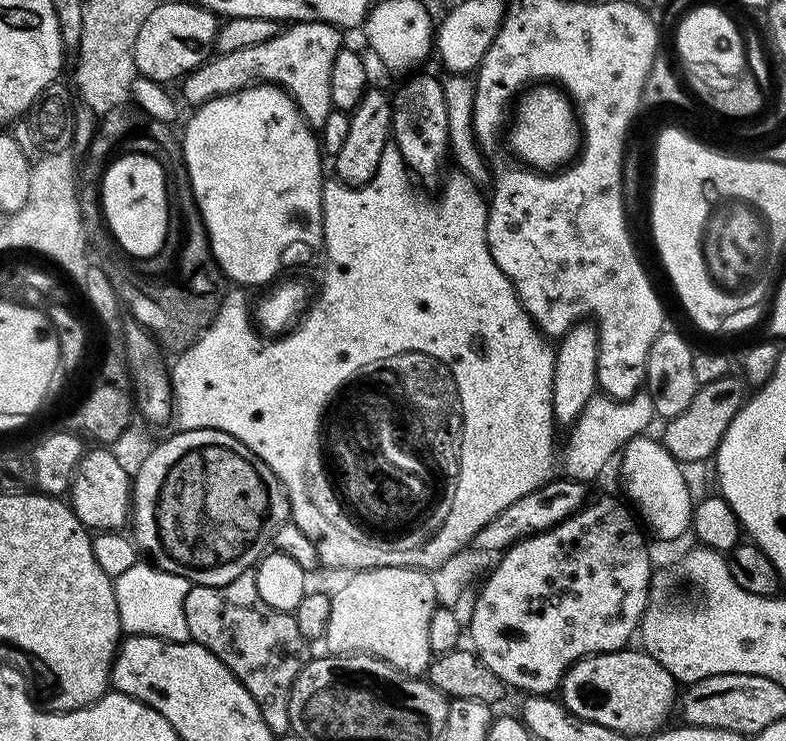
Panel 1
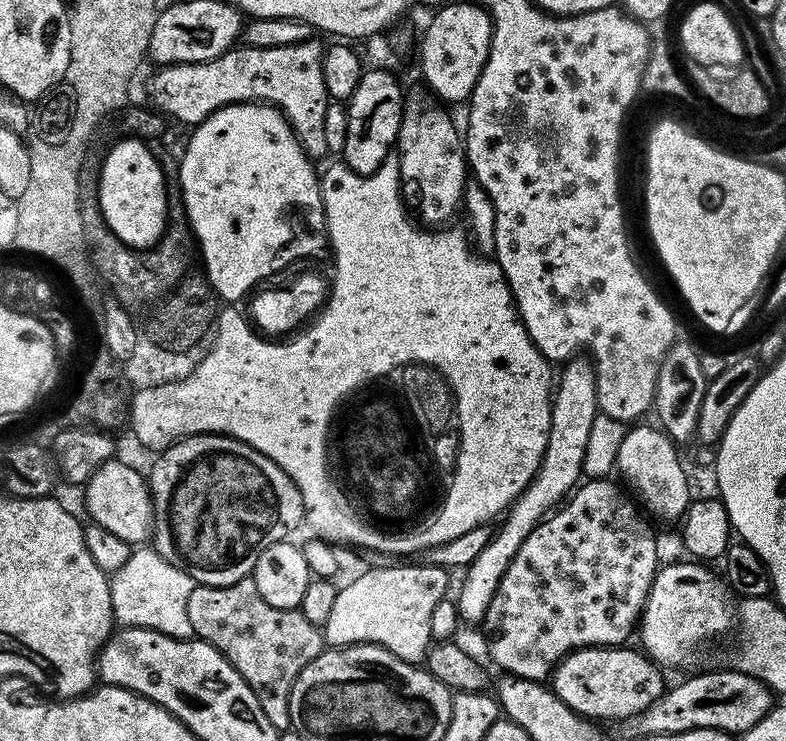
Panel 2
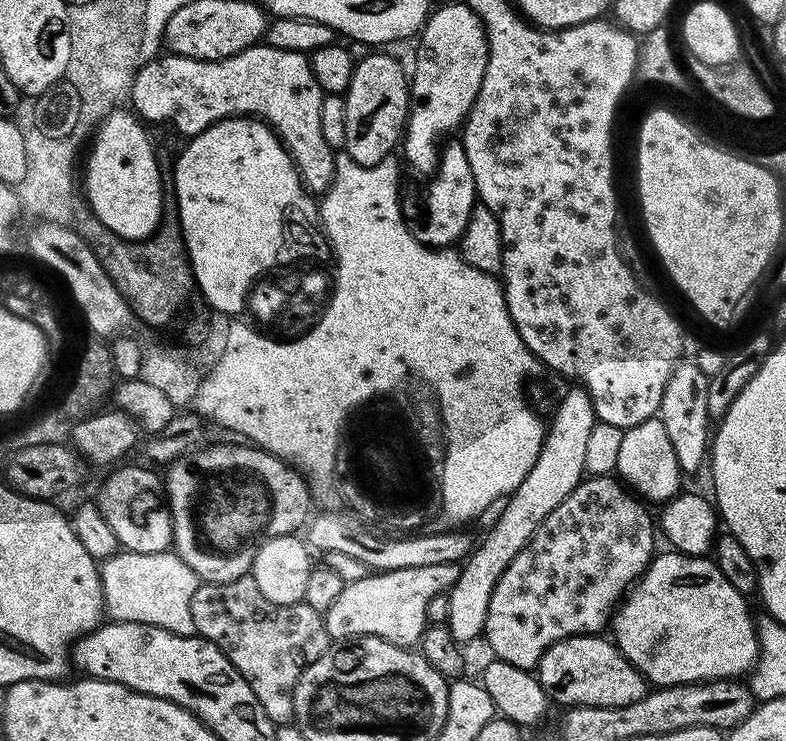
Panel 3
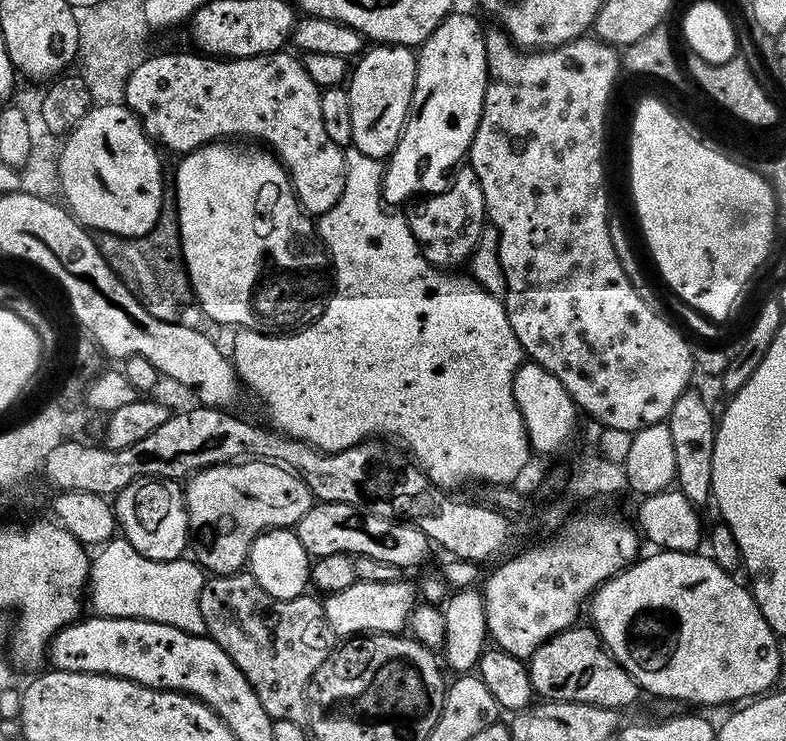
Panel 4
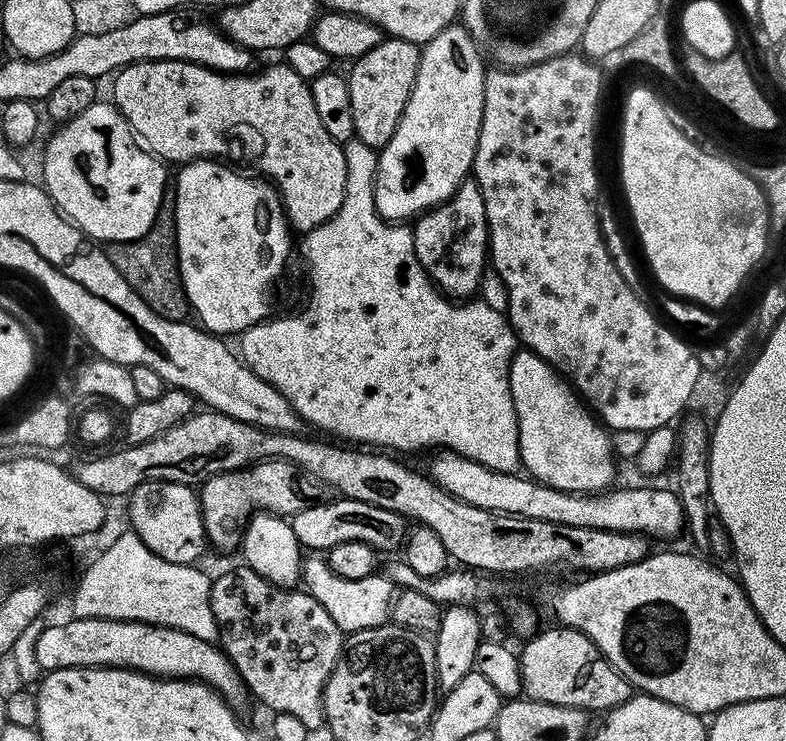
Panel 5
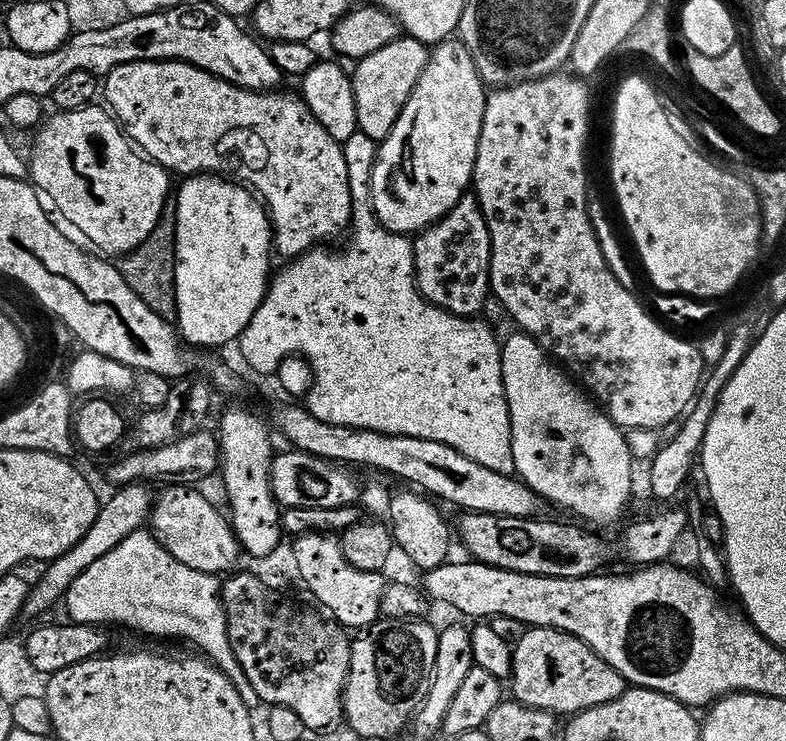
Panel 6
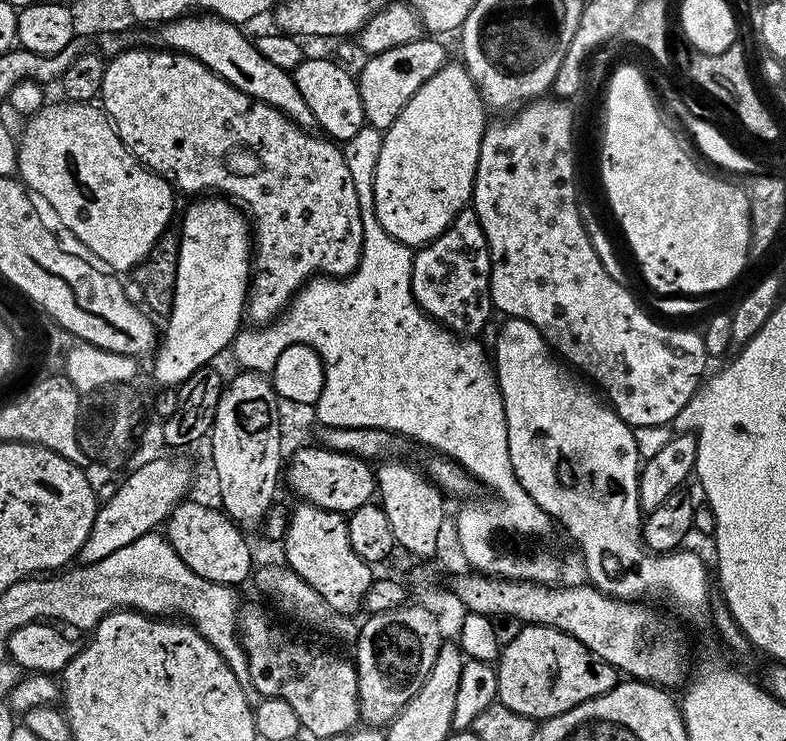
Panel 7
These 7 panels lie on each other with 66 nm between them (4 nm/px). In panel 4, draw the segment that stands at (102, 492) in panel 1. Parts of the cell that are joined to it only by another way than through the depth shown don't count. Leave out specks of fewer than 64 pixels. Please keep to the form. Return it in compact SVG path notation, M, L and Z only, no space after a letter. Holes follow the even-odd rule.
M143 476L134 482L130 482L122 491L116 493L114 497L114 511L118 532L123 539L151 560L179 560L185 555L190 541L188 531L188 511L184 505L184 489L181 481L165 480L159 476Z

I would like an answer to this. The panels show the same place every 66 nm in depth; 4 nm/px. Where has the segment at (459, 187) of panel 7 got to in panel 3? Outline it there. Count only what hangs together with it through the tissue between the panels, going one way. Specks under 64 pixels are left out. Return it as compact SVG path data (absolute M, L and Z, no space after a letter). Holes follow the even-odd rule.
M467 2L444 4L439 8L440 5L418 33L420 45L416 48L416 69L410 72L410 111L402 137L402 160L407 171L409 168L414 175L423 178L431 177L435 172L440 160L440 143L452 134L447 132L455 128L457 131L468 119L488 61L488 36L484 33L484 24Z

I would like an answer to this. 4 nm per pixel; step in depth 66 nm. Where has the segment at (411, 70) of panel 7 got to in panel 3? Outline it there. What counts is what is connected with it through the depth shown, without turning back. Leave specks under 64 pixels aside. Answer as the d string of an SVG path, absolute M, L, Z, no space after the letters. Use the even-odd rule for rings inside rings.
M376 50L373 56L356 60L356 69L350 78L348 91L343 93L346 102L346 142L343 151L354 158L357 168L373 168L378 162L382 162L388 156L397 151L401 143L404 129L408 122L410 111L410 76L404 68L392 56L387 56L387 51Z

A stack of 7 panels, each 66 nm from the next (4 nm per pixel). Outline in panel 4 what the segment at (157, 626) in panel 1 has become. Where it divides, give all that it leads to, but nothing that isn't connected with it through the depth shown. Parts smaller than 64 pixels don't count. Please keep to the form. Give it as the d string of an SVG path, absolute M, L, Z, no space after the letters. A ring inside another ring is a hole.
M113 538L99 549L97 556L93 555L90 560L90 604L92 604L97 613L101 616L117 616L118 618L142 618L150 622L162 622L166 626L174 626L183 632L189 632L195 636L205 635L204 623L202 622L202 610L198 606L198 598L202 594L202 586L206 579L205 569L201 568L199 563L188 561L188 558L179 560L151 560L142 554L138 554L138 550L134 550L134 546L130 546L130 542L123 538Z

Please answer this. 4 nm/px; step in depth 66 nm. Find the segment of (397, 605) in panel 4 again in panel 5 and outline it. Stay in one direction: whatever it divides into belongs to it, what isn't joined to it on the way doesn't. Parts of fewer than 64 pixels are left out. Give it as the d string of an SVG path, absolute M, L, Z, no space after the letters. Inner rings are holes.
M312 554L303 561L302 584L315 600L326 606L326 614L330 614L330 618L334 618L334 622L338 622L338 626L346 634L389 623L394 585L384 574L373 574L357 580L342 578L335 576L323 555Z

